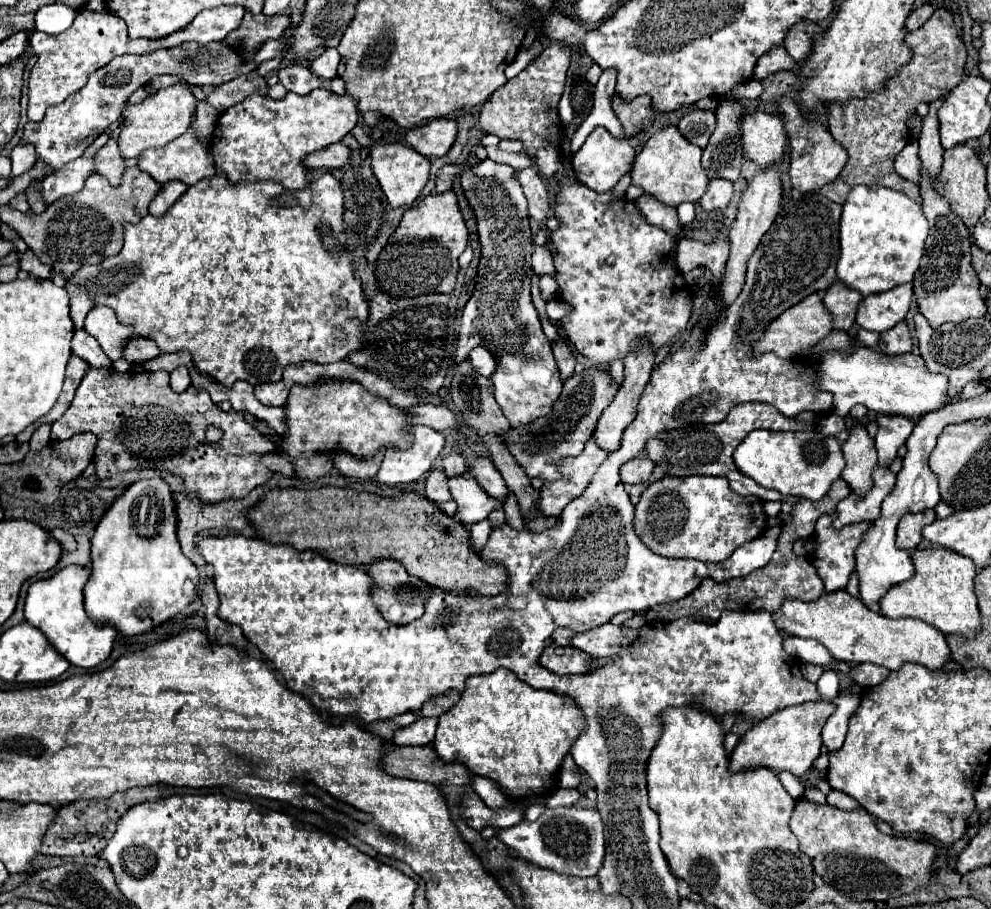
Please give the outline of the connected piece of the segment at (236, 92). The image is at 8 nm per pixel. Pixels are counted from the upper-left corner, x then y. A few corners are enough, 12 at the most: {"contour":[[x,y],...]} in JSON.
{"contour":[[252,70],[220,84],[208,102],[224,112],[252,94],[266,94],[268,86]]}

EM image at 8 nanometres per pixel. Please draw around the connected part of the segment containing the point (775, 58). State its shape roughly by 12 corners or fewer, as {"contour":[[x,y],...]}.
{"contour":[[774,46],[758,60],[752,76],[766,78],[778,70],[798,74],[796,60],[784,46]]}

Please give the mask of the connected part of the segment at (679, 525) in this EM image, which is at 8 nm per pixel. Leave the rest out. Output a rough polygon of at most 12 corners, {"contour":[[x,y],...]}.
{"contour":[[666,476],[636,504],[656,554],[722,562],[766,528],[722,476]]}

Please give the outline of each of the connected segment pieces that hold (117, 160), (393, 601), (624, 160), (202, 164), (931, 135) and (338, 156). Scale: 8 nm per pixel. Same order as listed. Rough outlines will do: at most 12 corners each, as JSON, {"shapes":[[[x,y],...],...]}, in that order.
{"shapes":[[[120,128],[98,150],[94,172],[112,186],[120,184],[124,166],[118,144]],[[396,560],[368,564],[372,600],[390,624],[424,614],[428,584]],[[596,128],[574,154],[576,178],[610,192],[632,170],[630,140]],[[190,126],[138,156],[158,184],[192,186],[216,174],[208,146]],[[932,102],[922,120],[920,160],[924,176],[936,176],[942,166],[938,108]],[[330,144],[302,160],[306,168],[344,166],[350,148]]]}

